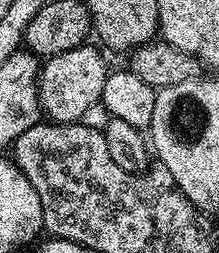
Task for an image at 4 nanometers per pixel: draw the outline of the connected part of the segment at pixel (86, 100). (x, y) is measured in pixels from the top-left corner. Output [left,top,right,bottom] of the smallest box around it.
[37,45,109,123]

